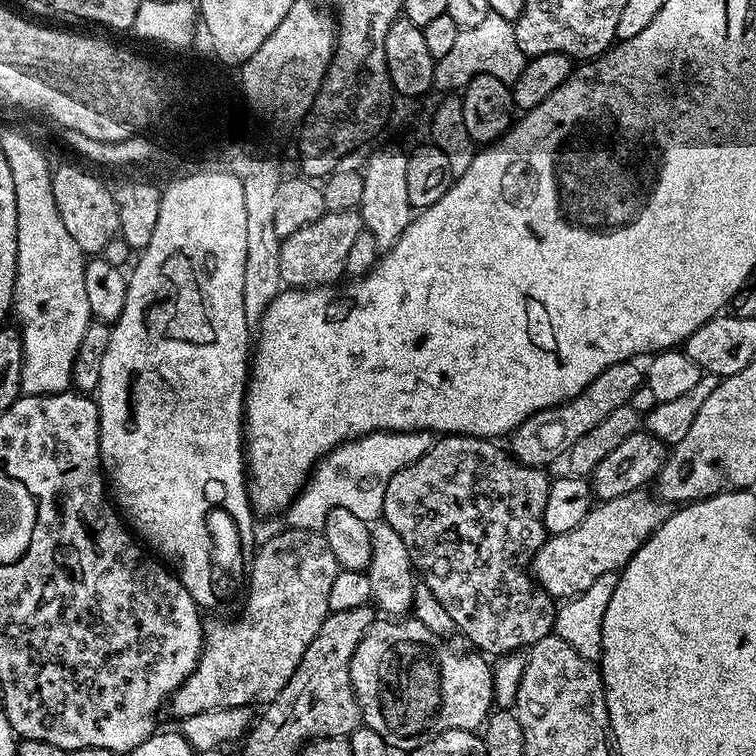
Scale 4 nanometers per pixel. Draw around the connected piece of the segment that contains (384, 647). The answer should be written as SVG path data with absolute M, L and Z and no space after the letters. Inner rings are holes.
M378 618L368 627L366 634L362 638L362 642L358 642L358 646L354 650L354 658L350 662L350 682L356 695L356 701L360 707L362 724L363 727L374 730L374 734L379 734L388 743L389 748L393 750L401 748L404 754L411 754L418 746L422 746L422 742L426 742L432 736L442 734L446 730L466 730L467 732L471 732L479 729L484 721L488 719L489 712L493 711L493 665L479 651L467 650L468 652L459 652L458 649L451 648L448 643L449 641L445 637L434 634L434 630L422 626L422 622L418 622L415 618Z

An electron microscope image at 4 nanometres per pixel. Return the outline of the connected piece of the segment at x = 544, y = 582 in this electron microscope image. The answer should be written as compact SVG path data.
M641 490L622 494L618 498L601 500L566 534L548 536L544 545L536 551L530 571L539 587L553 598L575 598L586 590L586 586L598 582L602 574L619 573L640 545L661 528L670 515L664 500L651 491Z

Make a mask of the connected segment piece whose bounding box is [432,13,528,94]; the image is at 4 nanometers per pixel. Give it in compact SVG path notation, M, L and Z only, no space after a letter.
M489 13L486 18L472 28L460 29L453 48L445 57L436 61L433 89L444 94L462 90L478 74L490 74L507 84L516 82L525 69L528 58L519 49L515 25L501 15Z

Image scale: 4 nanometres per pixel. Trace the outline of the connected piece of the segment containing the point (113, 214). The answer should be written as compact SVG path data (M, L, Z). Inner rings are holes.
M64 164L52 173L52 189L54 202L58 206L58 218L62 218L70 238L78 242L85 254L100 254L111 239L119 237L118 206L113 189L108 189L98 177L72 164Z

